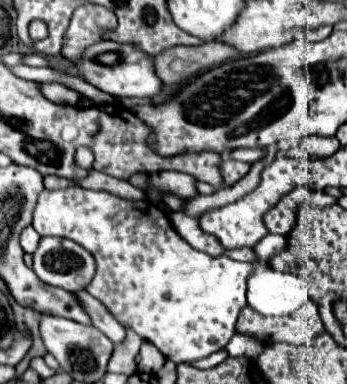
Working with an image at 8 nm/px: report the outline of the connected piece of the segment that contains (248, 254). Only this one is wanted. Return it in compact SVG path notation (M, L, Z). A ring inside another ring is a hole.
M236 248L225 250L224 255L240 262L253 262L256 260L256 254L251 248Z

